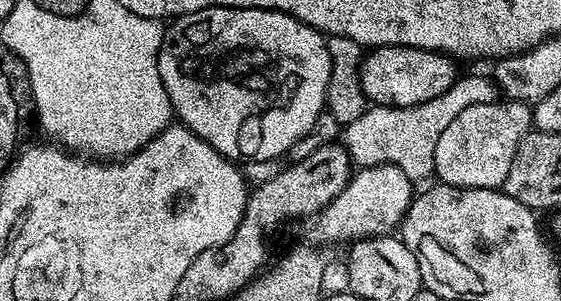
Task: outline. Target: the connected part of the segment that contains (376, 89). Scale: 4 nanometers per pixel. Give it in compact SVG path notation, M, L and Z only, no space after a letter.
M378 47L365 54L360 64L360 80L364 95L373 104L381 107L413 107L442 93L456 84L458 78L457 60L440 51L427 51L417 47Z

